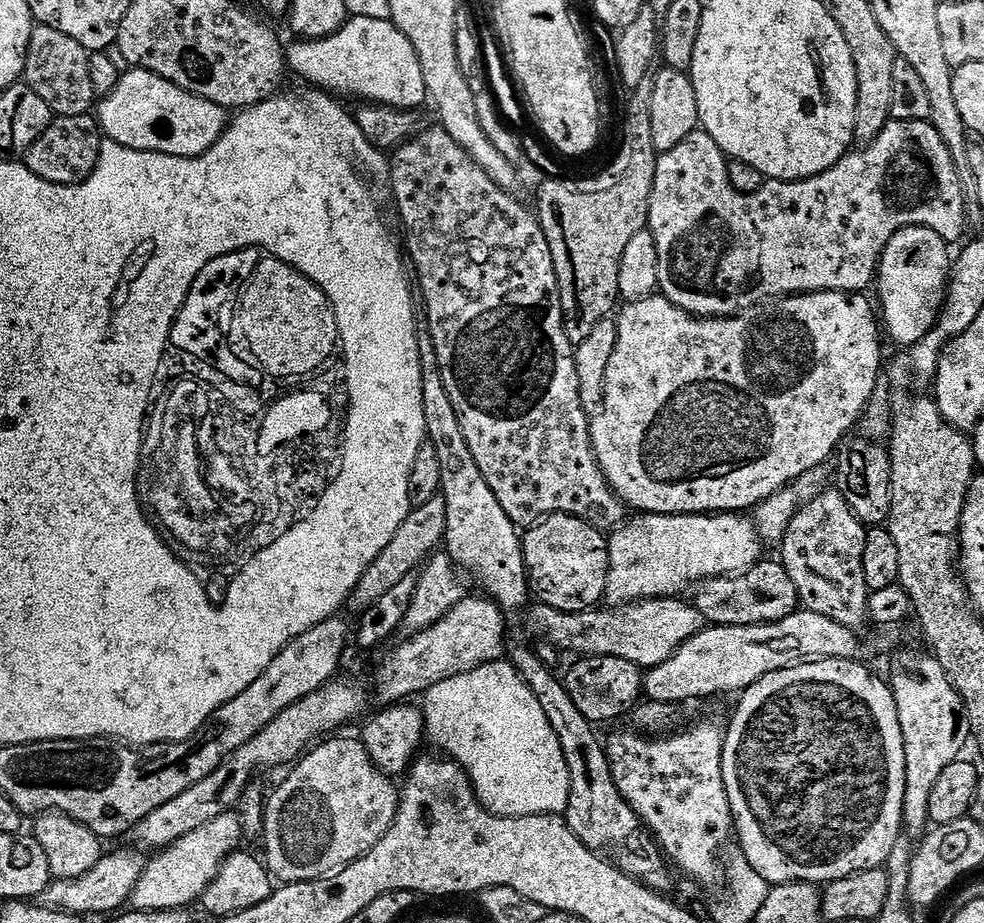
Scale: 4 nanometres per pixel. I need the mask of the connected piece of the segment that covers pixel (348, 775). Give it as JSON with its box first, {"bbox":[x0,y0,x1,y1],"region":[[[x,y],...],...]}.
{"bbox":[263,738,400,884],"region":[[[336,738],[320,742],[325,744],[317,743],[295,761],[291,769],[293,772],[277,786],[276,793],[269,798],[268,809],[264,812],[263,855],[266,857],[266,867],[277,881],[284,884],[318,880],[353,864],[371,848],[378,846],[378,842],[382,842],[386,830],[390,830],[400,809],[400,792],[397,785],[395,788],[392,785],[395,783],[376,769],[363,743],[359,739],[332,739]]]}

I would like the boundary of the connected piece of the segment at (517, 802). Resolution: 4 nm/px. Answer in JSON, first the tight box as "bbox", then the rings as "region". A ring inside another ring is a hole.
{"bbox":[422,658,570,816],"region":[[[501,658],[478,670],[446,678],[422,694],[424,731],[429,741],[441,748],[445,757],[465,768],[480,805],[495,816],[554,816],[562,814],[570,802],[570,770],[562,754],[562,742],[550,726],[534,690],[518,674],[511,662]]]}

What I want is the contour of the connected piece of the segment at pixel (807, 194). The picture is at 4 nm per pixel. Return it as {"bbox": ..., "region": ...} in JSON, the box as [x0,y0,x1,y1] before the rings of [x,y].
{"bbox":[647,120,968,316],"region":[[[889,120],[888,125],[869,142],[857,150],[849,151],[830,170],[805,180],[768,180],[754,194],[742,194],[734,190],[728,173],[729,157],[703,130],[691,132],[674,150],[659,153],[654,174],[654,190],[650,194],[647,231],[654,234],[654,246],[658,246],[658,282],[659,291],[670,302],[694,316],[739,316],[756,304],[765,303],[769,298],[798,296],[809,292],[858,292],[873,287],[878,276],[880,258],[884,248],[904,228],[929,228],[942,239],[955,242],[963,241],[964,227],[968,224],[968,204],[964,201],[964,184],[960,181],[960,172],[956,169],[954,153],[946,146],[942,134],[927,120]]]}

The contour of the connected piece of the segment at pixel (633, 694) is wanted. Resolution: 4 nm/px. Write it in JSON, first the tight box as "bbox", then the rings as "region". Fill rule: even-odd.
{"bbox":[563,656,644,726],"region":[[[585,656],[577,661],[568,673],[563,673],[564,688],[570,698],[574,698],[574,706],[578,706],[578,710],[582,710],[593,725],[601,726],[607,720],[627,717],[641,703],[644,672],[634,662],[613,656]]]}

